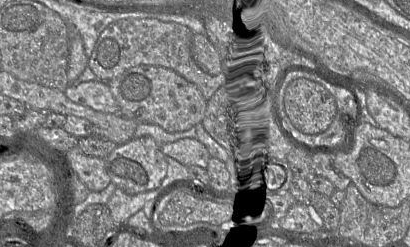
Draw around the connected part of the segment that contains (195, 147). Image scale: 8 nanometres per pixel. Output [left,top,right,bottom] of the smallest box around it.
[160,138,211,167]

